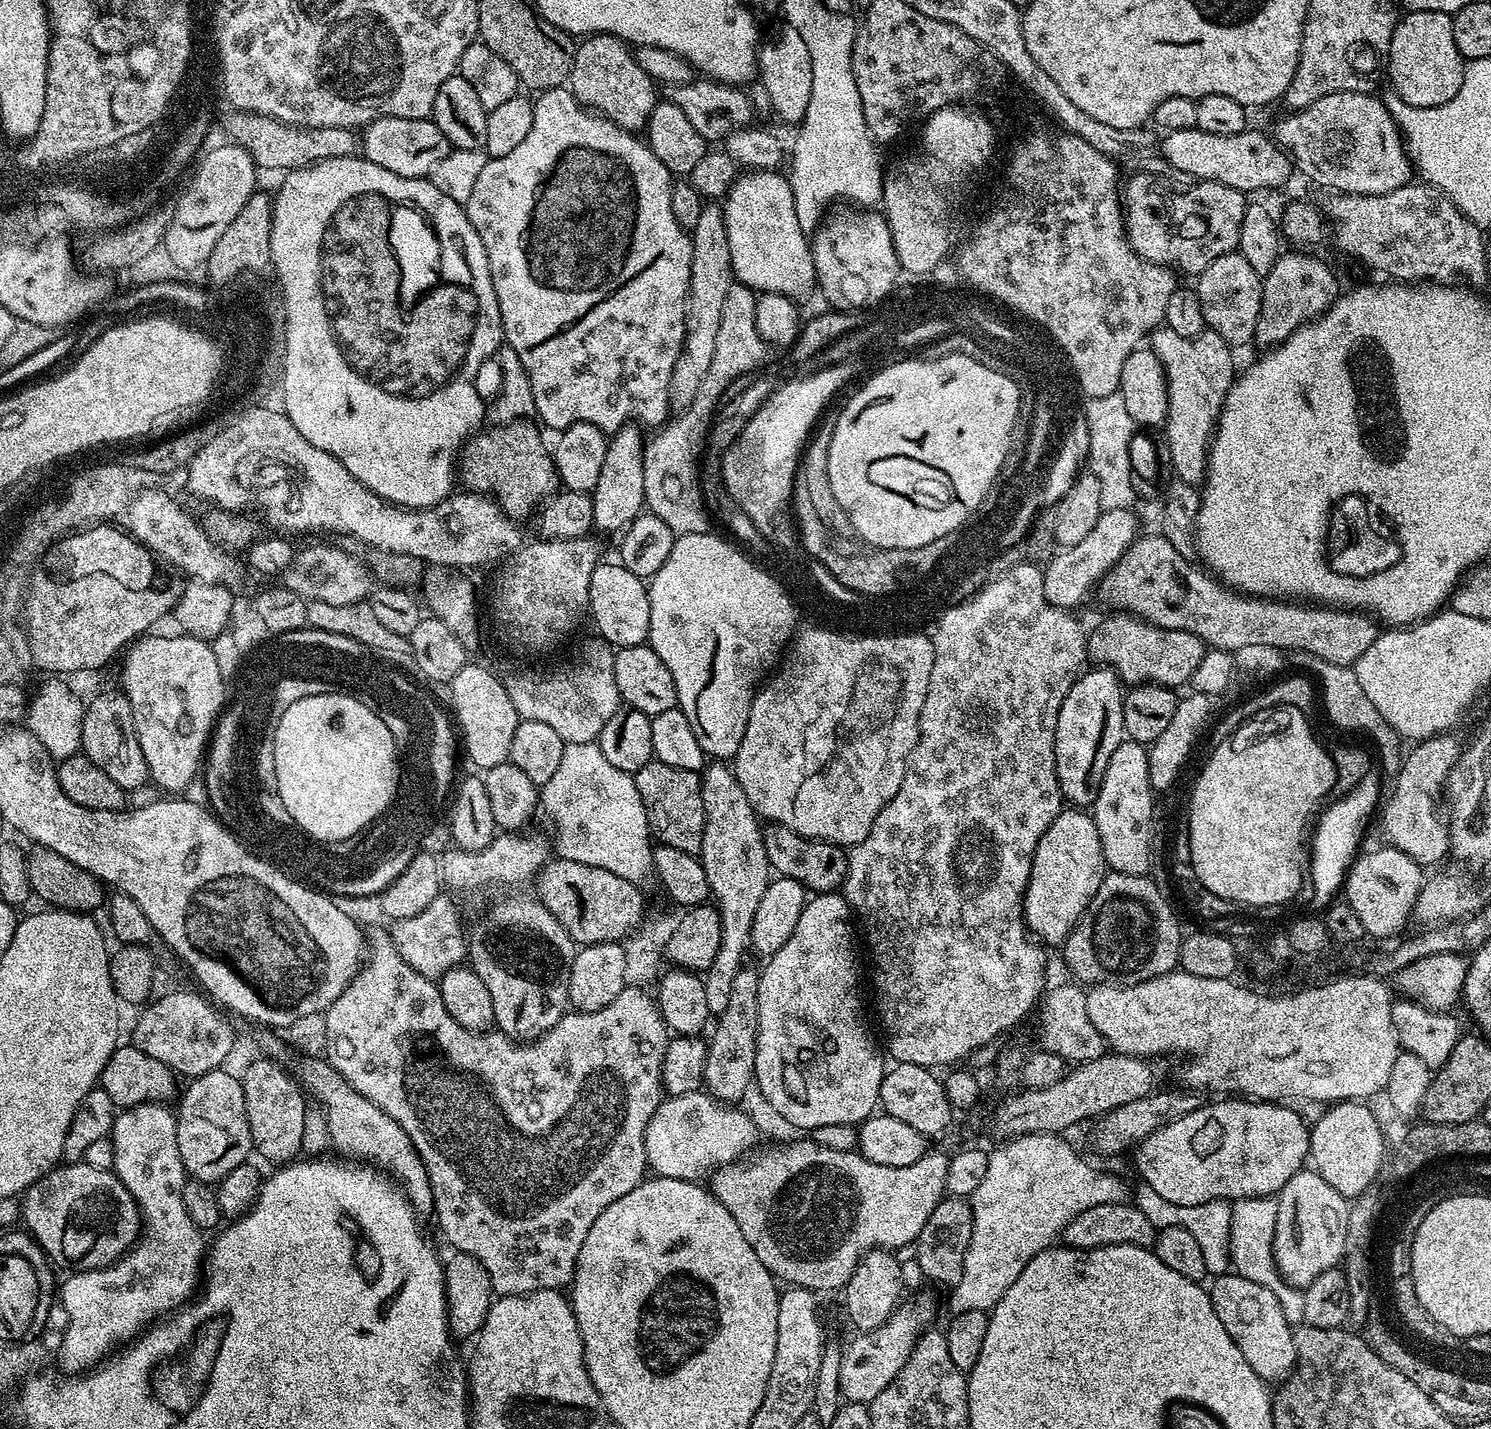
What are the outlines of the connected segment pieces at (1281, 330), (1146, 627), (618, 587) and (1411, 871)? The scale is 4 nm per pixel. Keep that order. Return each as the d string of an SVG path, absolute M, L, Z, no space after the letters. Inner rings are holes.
M1308 250L1285 251L1268 273L1262 277L1262 310L1258 314L1255 343L1263 346L1281 344L1294 330L1322 315L1342 291L1332 268Z
M1117 611L1086 636L1086 656L1093 665L1111 668L1120 678L1121 685L1159 684L1180 690L1191 681L1198 662L1202 662L1206 645L1186 630L1166 630L1147 624L1139 616Z
M601 562L596 565L594 574L590 574L588 612L600 631L599 639L613 649L643 644L650 630L648 584L641 577L630 574L624 564Z
M1379 847L1373 852L1361 851L1355 857L1344 879L1342 896L1354 908L1354 914L1358 914L1365 933L1369 937L1377 936L1378 939L1384 940L1395 932L1405 931L1404 923L1407 922L1408 916L1410 920L1413 915L1416 899L1426 876L1420 864L1402 850Z

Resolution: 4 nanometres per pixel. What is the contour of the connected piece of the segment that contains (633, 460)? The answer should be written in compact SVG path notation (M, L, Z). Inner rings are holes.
M629 422L620 428L618 431L611 433L608 436L608 449L606 450L606 458L602 461L602 471L598 474L598 486L592 491L592 523L597 529L601 528L604 532L616 532L619 533L621 530L628 527L637 516L641 515L645 511L646 505L644 503L644 487L646 486L646 478L644 477L644 446L646 443L646 436L643 436L638 429L635 428L635 423Z

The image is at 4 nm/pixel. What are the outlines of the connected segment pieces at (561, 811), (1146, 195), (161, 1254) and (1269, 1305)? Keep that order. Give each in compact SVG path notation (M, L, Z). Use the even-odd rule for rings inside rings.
M595 741L565 744L560 764L550 780L541 785L538 798L541 809L543 812L545 810L554 826L555 840L553 838L552 844L559 859L599 866L637 886L642 886L648 878L651 879L654 872L652 863L654 848L651 828L641 795L638 794L636 779L631 773L612 766Z
M1132 176L1122 184L1124 230L1138 255L1177 273L1199 274L1227 252L1240 247L1238 234L1246 207L1245 193L1213 180L1193 183L1193 188L1167 196L1152 176Z
M160 1102L125 1108L112 1123L110 1139L112 1168L122 1186L128 1188L132 1199L140 1207L143 1232L135 1245L116 1263L89 1272L73 1271L69 1275L72 1277L61 1286L58 1300L68 1309L71 1324L65 1332L58 1359L68 1374L95 1369L101 1361L113 1355L112 1347L115 1344L127 1345L137 1339L157 1318L167 1317L173 1310L189 1303L197 1291L196 1283L199 1280L201 1283L202 1280L202 1261L206 1256L205 1233L194 1226L194 1222L190 1222L190 1214L186 1214L186 1206L182 1202L186 1173L182 1154L178 1154L176 1112Z
M1227 1272L1217 1275L1209 1285L1209 1296L1211 1305L1214 1306L1214 1312L1222 1321L1227 1334L1233 1338L1234 1344L1238 1346L1238 1350L1242 1351L1242 1356L1246 1362L1250 1363L1251 1368L1256 1374L1262 1377L1265 1382L1282 1382L1291 1375L1296 1366L1298 1350L1295 1342L1295 1331L1288 1320L1289 1315L1285 1312L1284 1307L1278 1302L1277 1296L1272 1290L1267 1290L1258 1282L1253 1282L1248 1278L1242 1278L1235 1272Z

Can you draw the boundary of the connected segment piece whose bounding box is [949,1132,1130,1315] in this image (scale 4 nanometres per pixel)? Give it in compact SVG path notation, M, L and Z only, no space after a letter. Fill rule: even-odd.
M1035 1132L1011 1137L989 1151L985 1179L970 1203L970 1244L963 1259L963 1274L951 1291L951 1313L991 1311L1027 1262L1051 1247L1070 1220L1093 1206L1125 1204L1130 1186L1118 1176L1082 1160L1059 1133Z

